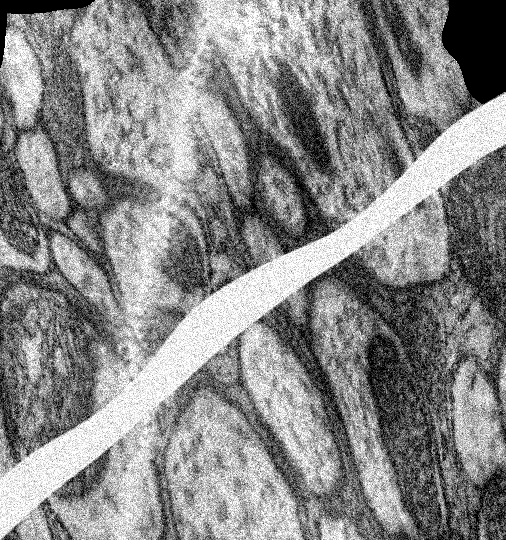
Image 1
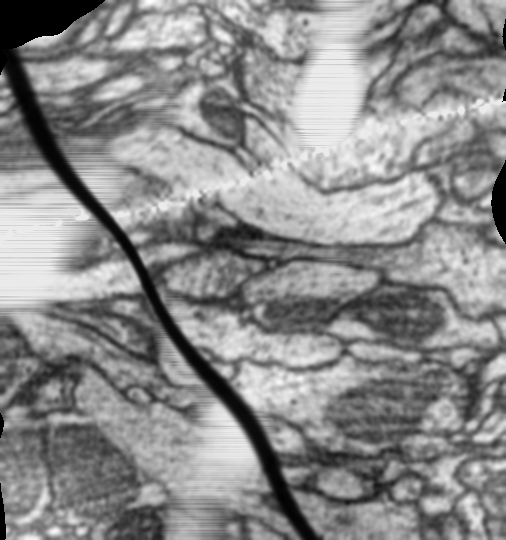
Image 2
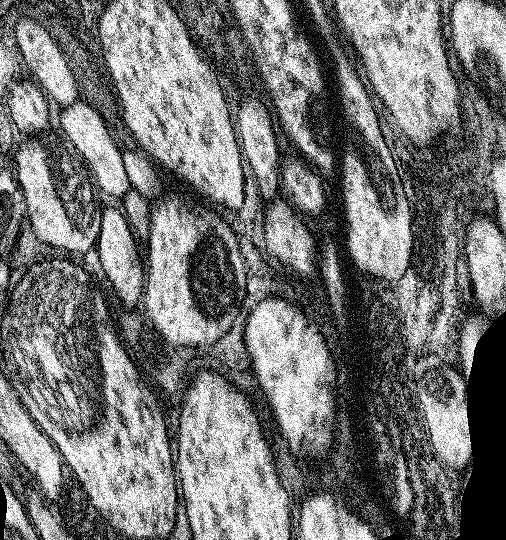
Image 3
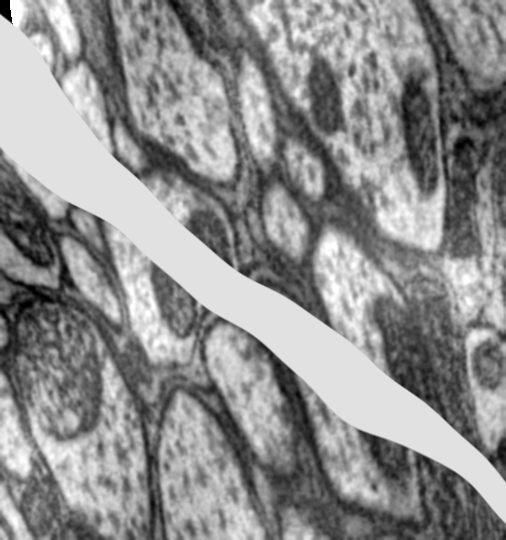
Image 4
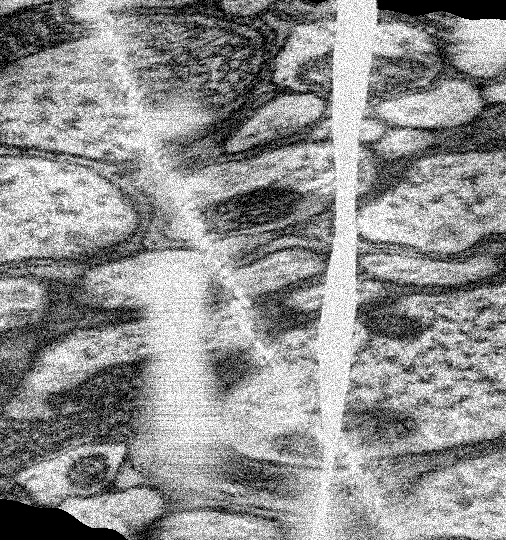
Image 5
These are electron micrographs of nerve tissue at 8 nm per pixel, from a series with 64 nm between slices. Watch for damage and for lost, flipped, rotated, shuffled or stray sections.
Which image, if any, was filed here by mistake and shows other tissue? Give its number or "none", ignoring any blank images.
2

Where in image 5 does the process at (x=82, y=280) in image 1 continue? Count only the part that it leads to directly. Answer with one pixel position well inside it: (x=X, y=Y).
(x=287, y=114)

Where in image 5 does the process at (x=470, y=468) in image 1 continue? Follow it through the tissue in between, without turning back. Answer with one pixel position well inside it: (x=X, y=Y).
(x=86, y=471)

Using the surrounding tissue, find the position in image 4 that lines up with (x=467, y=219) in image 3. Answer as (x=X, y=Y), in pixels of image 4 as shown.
(x=503, y=187)

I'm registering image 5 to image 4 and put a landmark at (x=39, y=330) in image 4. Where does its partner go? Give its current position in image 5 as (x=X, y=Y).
(x=232, y=46)

